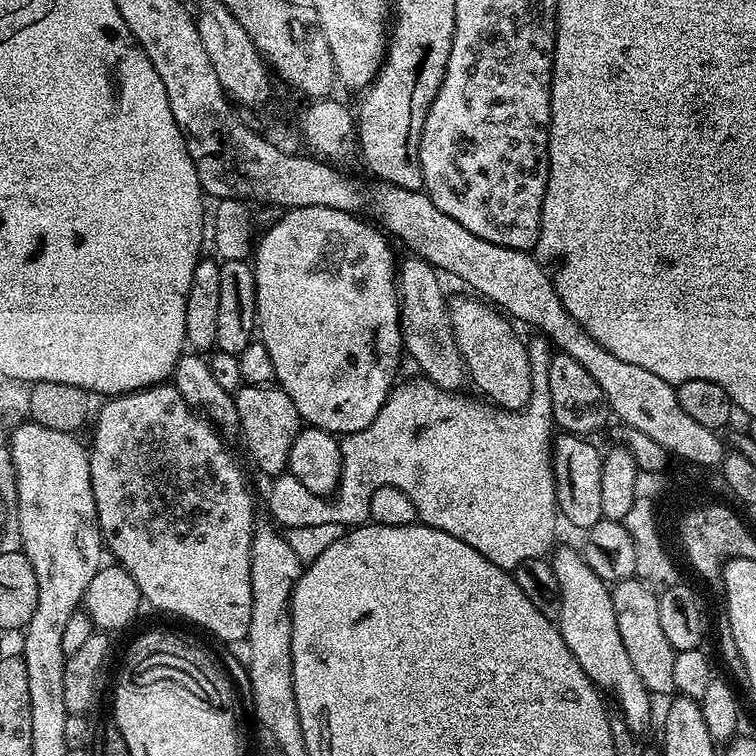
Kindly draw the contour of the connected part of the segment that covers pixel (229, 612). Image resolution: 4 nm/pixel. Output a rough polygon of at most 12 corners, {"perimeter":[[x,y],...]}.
{"perimeter":[[165,382],[105,399],[103,543],[141,597],[250,630],[248,476]]}

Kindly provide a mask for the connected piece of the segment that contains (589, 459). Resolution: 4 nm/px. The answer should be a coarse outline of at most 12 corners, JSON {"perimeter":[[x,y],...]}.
{"perimeter":[[552,441],[556,507],[585,530],[602,514],[602,452]]}

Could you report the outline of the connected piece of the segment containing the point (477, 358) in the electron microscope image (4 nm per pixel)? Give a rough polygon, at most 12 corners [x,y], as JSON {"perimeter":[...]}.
{"perimeter":[[448,309],[471,383],[496,407],[534,399],[532,360],[505,313]]}

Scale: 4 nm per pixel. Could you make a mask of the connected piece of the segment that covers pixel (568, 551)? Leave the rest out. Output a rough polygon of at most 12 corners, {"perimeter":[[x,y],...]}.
{"perimeter":[[557,547],[558,627],[597,688],[643,734],[654,697],[634,670],[611,587]]}

